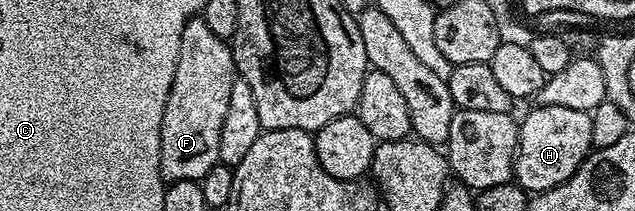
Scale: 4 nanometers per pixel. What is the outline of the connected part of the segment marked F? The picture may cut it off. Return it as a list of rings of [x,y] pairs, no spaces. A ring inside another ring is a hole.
[[[201,17],[190,19],[181,29],[181,49],[177,53],[177,73],[169,89],[165,117],[161,121],[159,168],[164,180],[198,181],[219,162],[221,125],[229,110],[229,89],[237,78],[228,40],[217,37]]]

